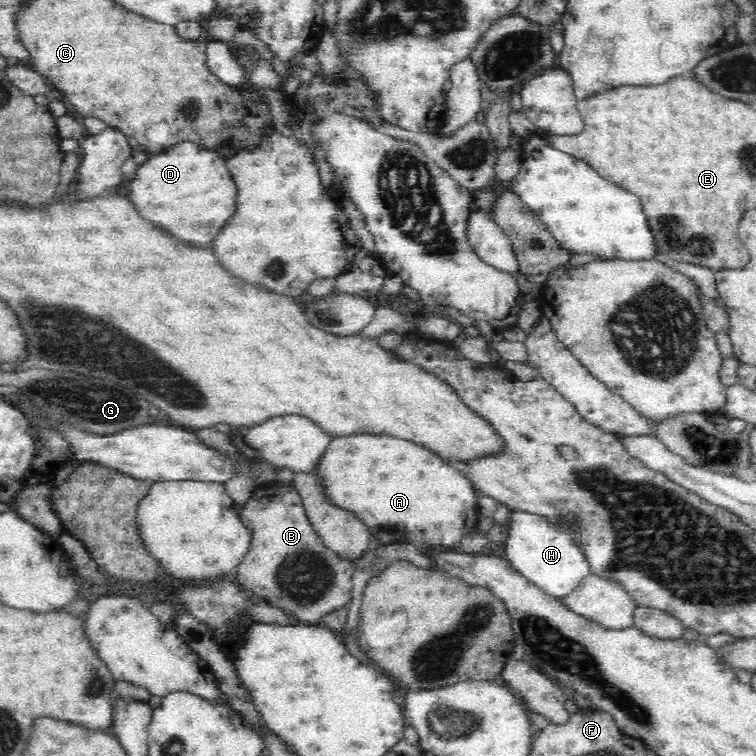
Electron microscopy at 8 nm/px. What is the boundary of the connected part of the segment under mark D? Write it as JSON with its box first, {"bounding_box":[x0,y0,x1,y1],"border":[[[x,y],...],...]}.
{"bounding_box":[130,141,238,248],"border":[[[189,141],[176,144],[166,154],[150,156],[145,163],[139,165],[130,184],[130,200],[134,202],[134,206],[146,220],[158,224],[172,236],[196,248],[204,248],[208,244],[213,244],[222,229],[236,216],[234,212],[238,212],[237,186],[227,167],[226,157],[222,157],[213,149],[201,148],[198,144]]]}

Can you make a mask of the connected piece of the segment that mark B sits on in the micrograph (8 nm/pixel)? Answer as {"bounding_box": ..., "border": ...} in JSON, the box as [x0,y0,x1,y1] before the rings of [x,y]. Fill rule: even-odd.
{"bounding_box":[236,486,356,624],"border":[[[263,486],[257,488],[250,500],[242,506],[240,518],[243,525],[252,531],[252,544],[250,550],[243,556],[242,562],[238,565],[236,574],[237,582],[250,590],[256,596],[266,598],[274,606],[293,618],[300,624],[320,624],[321,618],[351,603],[350,594],[353,590],[354,572],[356,564],[342,558],[337,552],[326,548],[323,540],[314,530],[309,516],[300,496],[300,493],[292,486]]]}

